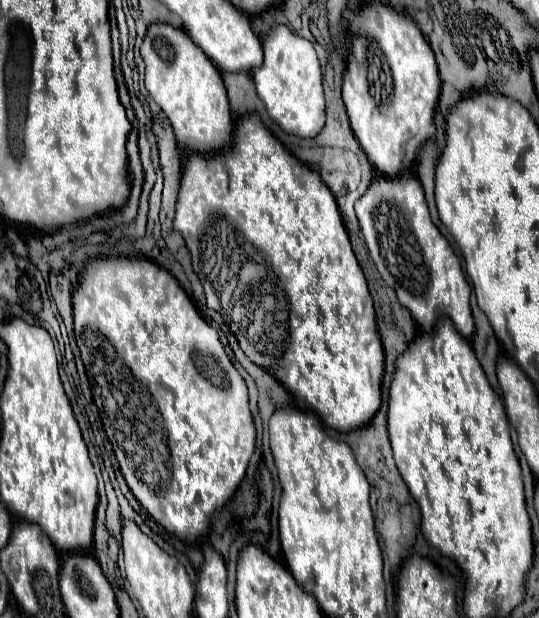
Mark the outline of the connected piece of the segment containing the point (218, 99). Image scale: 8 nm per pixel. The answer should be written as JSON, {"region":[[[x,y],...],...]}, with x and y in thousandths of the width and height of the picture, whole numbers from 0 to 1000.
{"region":[[[314,39],[273,45],[262,94],[269,100],[269,142],[288,168],[310,184],[336,243],[391,246],[410,243],[429,227],[432,194],[410,117],[365,78],[340,49]]]}

